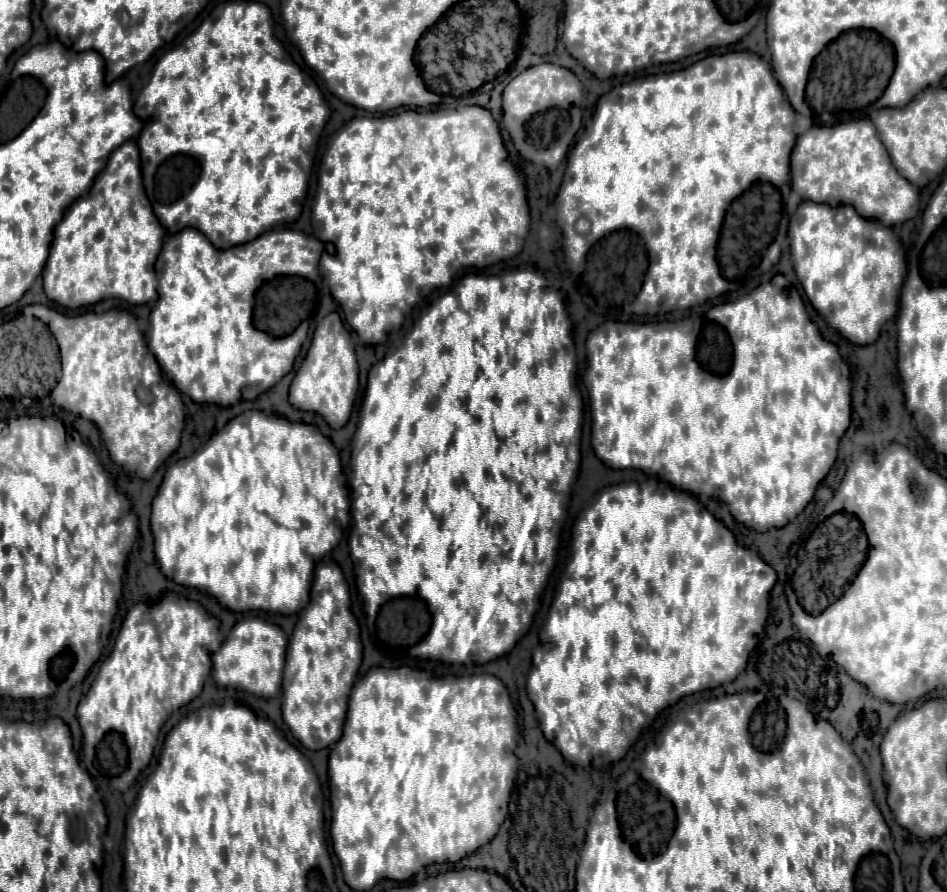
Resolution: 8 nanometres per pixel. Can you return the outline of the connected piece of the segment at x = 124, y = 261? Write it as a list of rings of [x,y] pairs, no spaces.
[[[134,140],[124,142],[110,154],[110,162],[90,192],[78,198],[56,226],[44,270],[46,296],[64,308],[88,306],[104,298],[122,298],[130,304],[156,300],[158,280],[154,264],[164,234],[166,230],[144,192],[138,144]]]

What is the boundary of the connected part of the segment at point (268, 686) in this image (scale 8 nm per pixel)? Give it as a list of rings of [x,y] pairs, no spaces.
[[[248,618],[238,622],[220,650],[212,654],[214,658],[214,680],[218,686],[236,686],[248,690],[256,696],[270,698],[280,692],[282,668],[286,658],[286,634],[280,626],[264,618]]]

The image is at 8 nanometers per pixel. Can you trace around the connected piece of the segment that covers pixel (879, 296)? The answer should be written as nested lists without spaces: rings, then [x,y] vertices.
[[[802,202],[790,222],[790,250],[792,250],[792,258],[794,258],[794,270],[798,280],[804,286],[804,292],[808,296],[808,300],[812,302],[812,306],[828,320],[828,324],[832,328],[836,328],[846,340],[850,340],[852,344],[872,344],[876,342],[882,326],[886,324],[888,318],[894,318],[894,314],[898,312],[898,296],[900,296],[900,288],[906,276],[906,258],[904,258],[904,250],[898,242],[898,236],[894,234],[894,230],[890,226],[884,226],[880,220],[868,220],[864,216],[860,216],[850,204],[840,204],[840,206],[830,206],[830,204],[816,204],[816,202]]]

